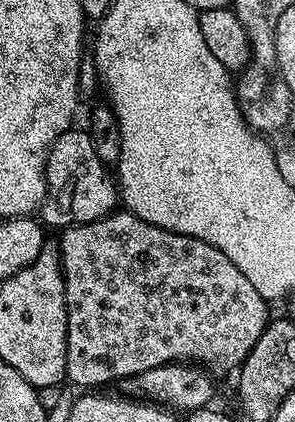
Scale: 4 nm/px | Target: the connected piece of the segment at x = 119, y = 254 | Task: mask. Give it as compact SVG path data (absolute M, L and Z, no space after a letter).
M112 212L105 215L103 218L98 218L96 222L81 222L73 226L68 226L60 234L63 235L57 239L57 245L59 247L59 259L63 262L65 300L67 301L67 378L70 379L70 381L75 381L77 385L83 386L79 388L103 388L106 387L103 386L106 382L112 381L111 383L114 383L120 378L128 378L134 374L140 374L149 368L170 366L172 364L202 364L208 371L214 372L216 375L227 374L230 370L232 373L238 371L239 367L242 366L243 362L249 356L253 344L257 344L261 332L265 332L265 328L269 321L269 315L267 315L267 306L269 306L268 299L263 298L261 292L257 292L257 288L253 288L253 284L249 284L249 280L245 280L245 272L241 272L241 268L237 268L237 264L233 264L233 260L229 260L229 256L225 256L225 252L217 252L217 248L213 248L213 244L205 244L205 240L197 240L193 236L185 236L177 232L169 232L165 228L157 228L153 224L141 220L136 214L128 214L126 212Z

